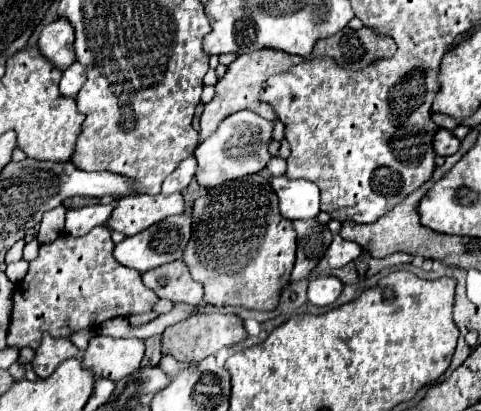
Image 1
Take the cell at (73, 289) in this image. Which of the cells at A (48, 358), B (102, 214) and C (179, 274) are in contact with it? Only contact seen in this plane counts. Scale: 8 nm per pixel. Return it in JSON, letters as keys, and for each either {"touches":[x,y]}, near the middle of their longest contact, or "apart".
{"A":{"touches":[51,337]},"B":{"touches":[86,233]},"C":{"touches":[148,287]}}

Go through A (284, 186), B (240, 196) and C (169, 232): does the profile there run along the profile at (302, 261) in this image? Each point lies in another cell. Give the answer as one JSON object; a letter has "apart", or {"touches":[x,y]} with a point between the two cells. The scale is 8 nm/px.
{"A":{"touches":[303,219]},"B":{"touches":[296,249]},"C":"apart"}

